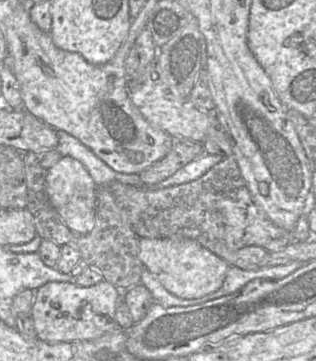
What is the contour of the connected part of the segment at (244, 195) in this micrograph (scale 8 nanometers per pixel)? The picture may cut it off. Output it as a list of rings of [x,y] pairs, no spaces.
[[[233,157],[224,158],[199,179],[186,184],[153,190],[146,186],[126,185],[113,182],[109,186],[117,205],[125,210],[136,235],[141,238],[158,239],[184,237],[194,240],[227,263],[233,265],[233,255],[246,246],[260,246],[269,253],[277,252],[294,241],[292,232],[275,225],[253,202],[246,182]]]

